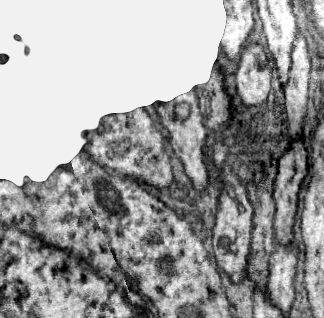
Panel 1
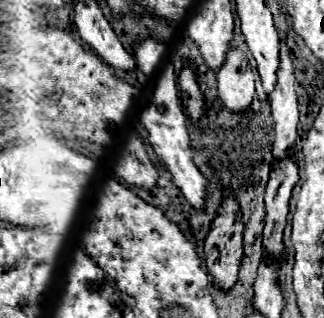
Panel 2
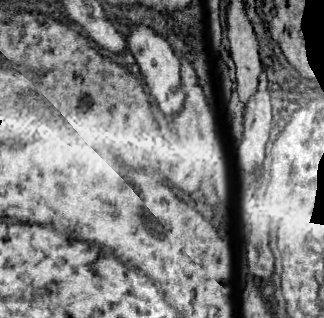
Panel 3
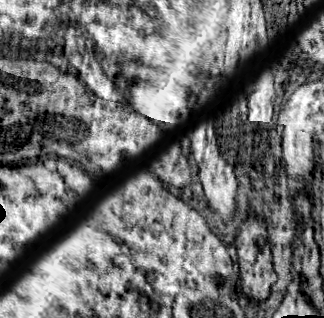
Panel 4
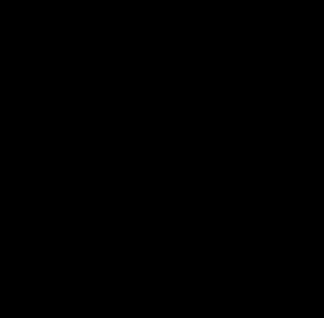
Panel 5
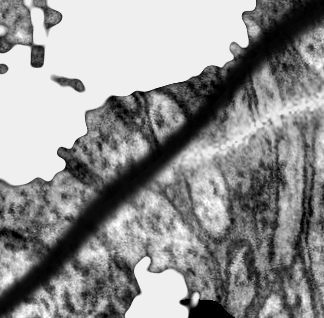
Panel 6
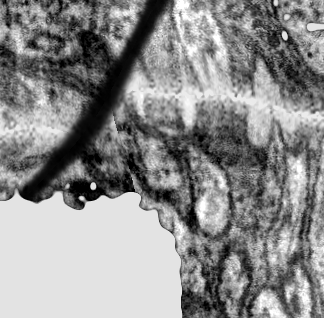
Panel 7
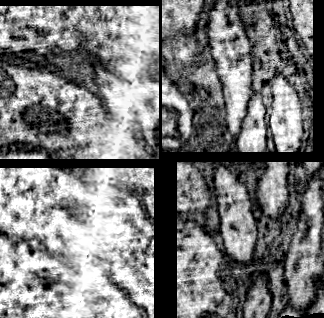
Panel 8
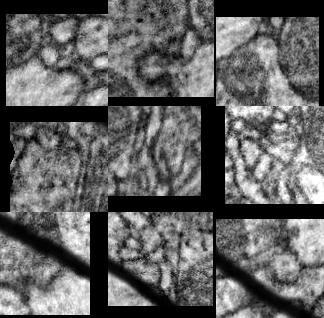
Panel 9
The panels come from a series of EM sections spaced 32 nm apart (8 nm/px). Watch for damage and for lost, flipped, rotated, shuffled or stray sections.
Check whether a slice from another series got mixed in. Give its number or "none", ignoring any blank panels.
9

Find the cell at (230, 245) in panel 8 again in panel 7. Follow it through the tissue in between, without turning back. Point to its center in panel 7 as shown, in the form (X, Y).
(212, 208)

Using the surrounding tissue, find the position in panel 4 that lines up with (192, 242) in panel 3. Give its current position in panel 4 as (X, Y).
(185, 234)

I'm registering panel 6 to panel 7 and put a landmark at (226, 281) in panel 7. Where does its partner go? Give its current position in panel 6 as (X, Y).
(234, 294)

